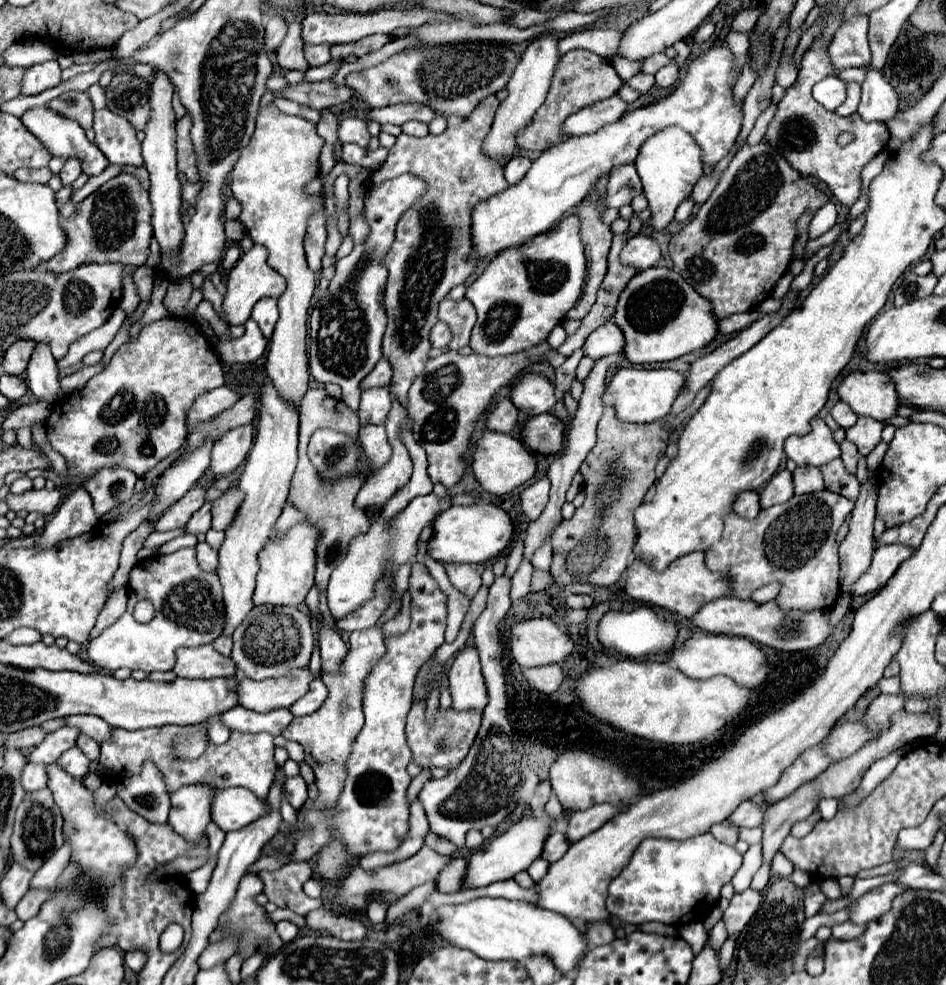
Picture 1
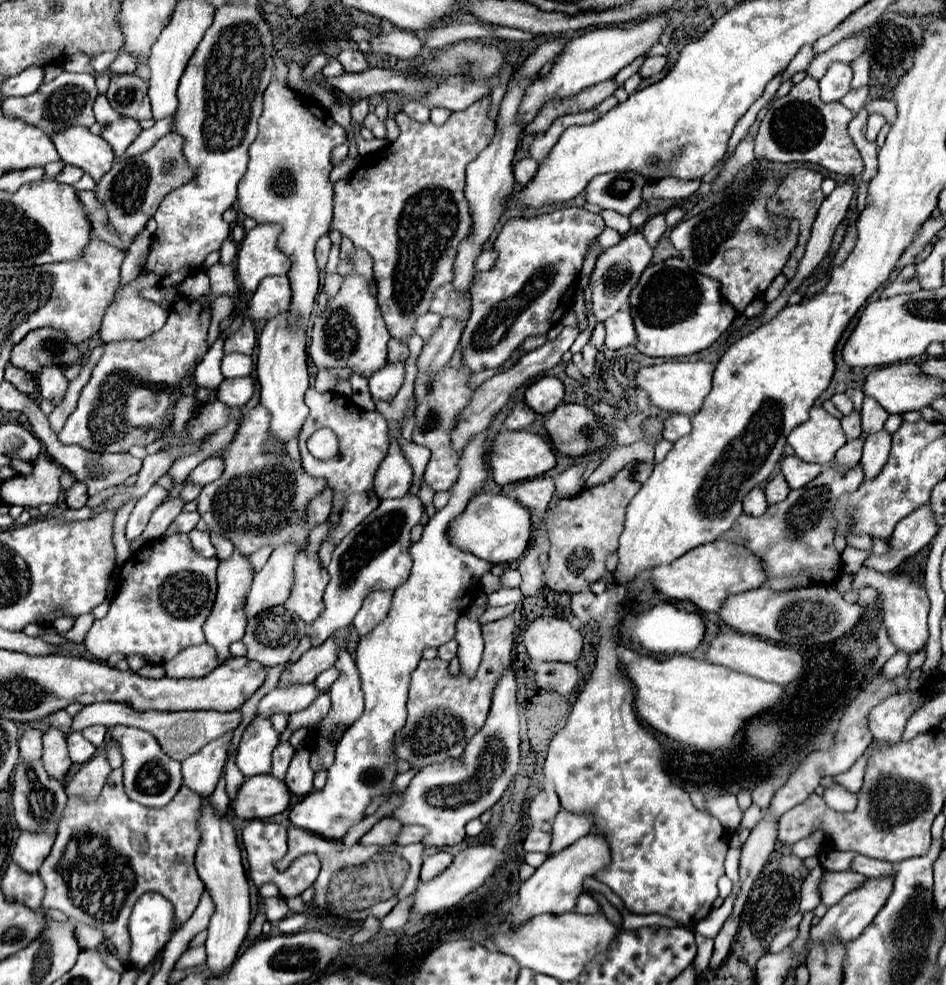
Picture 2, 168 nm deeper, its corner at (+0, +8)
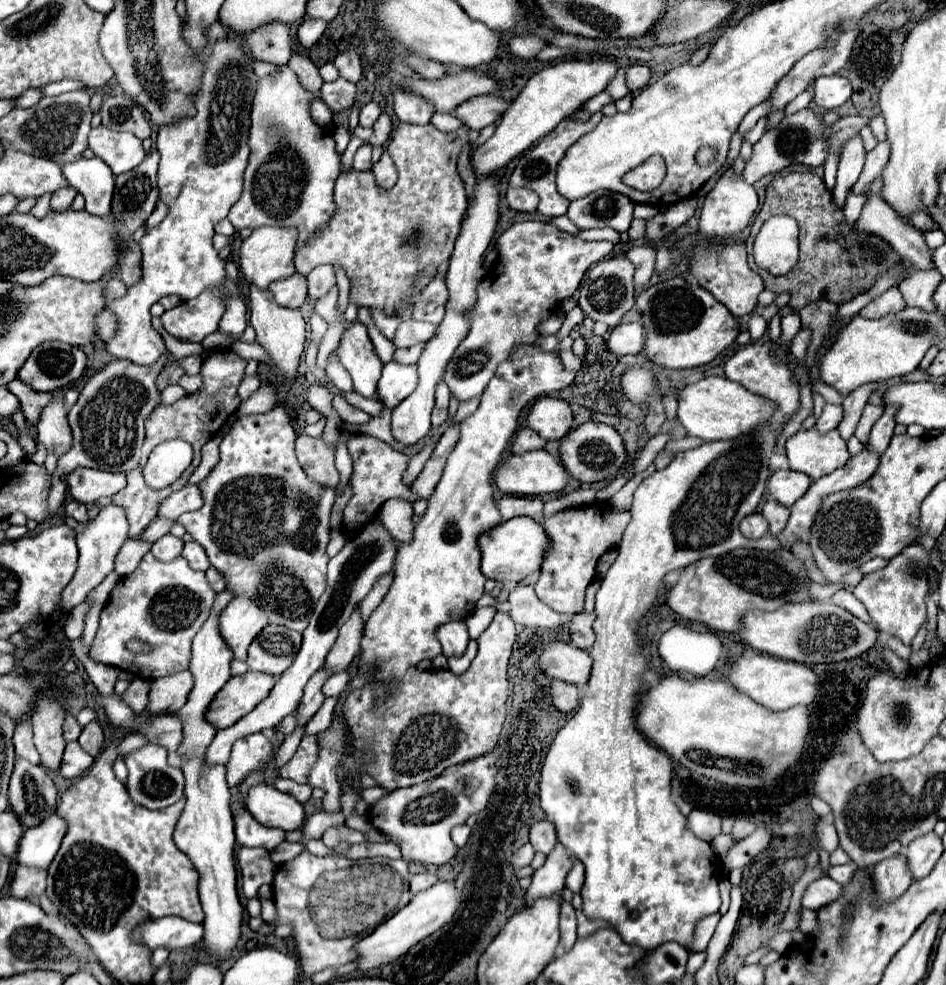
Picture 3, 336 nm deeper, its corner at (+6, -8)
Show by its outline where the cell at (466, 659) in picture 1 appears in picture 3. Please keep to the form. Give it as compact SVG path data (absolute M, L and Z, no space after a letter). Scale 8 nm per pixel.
M449 622L449 624L443 624L439 630L437 630L437 638L443 646L443 654L447 658L459 658L465 654L465 648L467 648L467 642L469 642L469 634L467 634L467 626L465 622Z

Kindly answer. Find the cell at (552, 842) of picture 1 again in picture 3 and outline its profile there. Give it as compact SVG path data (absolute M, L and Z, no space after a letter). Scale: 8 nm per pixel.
M527 842L527 844L523 844L523 846L519 848L519 852L517 852L517 854L513 854L511 864L513 864L513 866L517 866L517 868L529 866L529 864L531 864L531 860L533 860L533 856L535 856L535 850L533 850L533 848L531 848L531 844Z

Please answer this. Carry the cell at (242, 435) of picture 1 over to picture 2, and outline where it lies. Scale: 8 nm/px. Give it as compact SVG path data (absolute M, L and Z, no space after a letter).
M205 460L187 476L187 482L203 488L203 486L211 484L213 480L217 480L221 476L221 472L223 472L223 460Z

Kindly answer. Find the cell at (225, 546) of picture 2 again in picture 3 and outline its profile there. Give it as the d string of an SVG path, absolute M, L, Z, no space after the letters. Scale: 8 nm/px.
M209 568L209 570L207 570L207 580L209 580L209 584L211 584L211 588L213 588L215 592L223 592L223 590L227 588L227 582L225 582L223 574L221 574L217 568Z

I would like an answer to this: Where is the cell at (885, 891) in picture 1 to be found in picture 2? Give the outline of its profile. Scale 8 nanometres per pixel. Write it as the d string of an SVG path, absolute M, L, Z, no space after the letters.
M827 870L821 876L819 882L819 894L821 894L821 902L829 908L833 904L837 904L837 900L841 900L841 896L845 896L845 892L849 892L849 888L857 888L857 884L861 884L865 876L853 872L853 870L843 870L843 872L831 872Z

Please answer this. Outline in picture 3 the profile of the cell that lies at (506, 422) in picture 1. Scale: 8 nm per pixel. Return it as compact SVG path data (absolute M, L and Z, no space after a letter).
M521 428L517 430L515 438L513 438L513 444L511 444L511 452L513 454L523 454L523 452L529 452L529 450L539 450L545 446L545 440L531 428Z

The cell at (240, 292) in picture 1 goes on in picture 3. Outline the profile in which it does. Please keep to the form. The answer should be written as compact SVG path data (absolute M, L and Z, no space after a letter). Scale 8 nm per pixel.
M263 226L255 230L249 238L243 240L241 252L239 252L239 266L241 266L241 276L245 278L247 284L257 286L259 290L265 290L271 282L283 280L291 274L295 274L293 266L293 254L297 246L297 230L295 228L273 228L273 226Z

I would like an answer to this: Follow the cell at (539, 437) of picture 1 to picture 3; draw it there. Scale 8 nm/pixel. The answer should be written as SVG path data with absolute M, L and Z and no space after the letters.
M585 422L579 426L573 426L567 436L559 440L559 456L567 472L577 478L579 482L601 482L611 480L617 476L617 472L623 468L627 452L623 448L621 436L607 424L599 422Z

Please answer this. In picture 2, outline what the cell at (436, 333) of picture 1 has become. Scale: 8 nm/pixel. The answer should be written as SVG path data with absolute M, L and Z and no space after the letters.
M427 312L427 314L423 314L423 316L415 322L415 328L413 328L413 330L415 330L421 338L431 336L431 334L437 330L439 320L441 320L441 316L437 316L437 314L433 314L433 312Z

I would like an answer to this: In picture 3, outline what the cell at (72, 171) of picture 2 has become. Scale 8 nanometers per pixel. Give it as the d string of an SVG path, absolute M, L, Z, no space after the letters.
M71 186L61 188L59 192L53 192L53 196L51 196L51 210L57 210L57 212L59 210L67 210L75 196L77 196L77 192Z

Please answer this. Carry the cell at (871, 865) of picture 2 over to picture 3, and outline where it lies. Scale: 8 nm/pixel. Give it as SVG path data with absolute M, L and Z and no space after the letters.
M845 864L845 866L831 866L829 872L827 872L835 882L839 884L849 884L851 882L851 876L855 874L855 868L851 864Z

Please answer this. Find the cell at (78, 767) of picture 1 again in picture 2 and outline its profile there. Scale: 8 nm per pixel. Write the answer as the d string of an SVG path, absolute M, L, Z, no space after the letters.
M81 732L69 734L67 746L69 746L69 756L71 756L71 760L77 762L77 764L87 762L87 760L95 754L95 750L97 750L91 742L87 742L87 740L81 736Z

